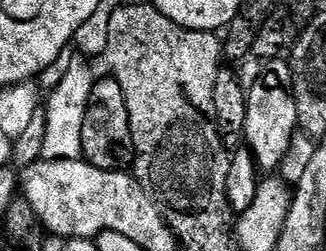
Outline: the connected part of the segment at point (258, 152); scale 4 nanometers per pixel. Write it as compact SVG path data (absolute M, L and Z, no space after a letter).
M268 60L263 63L260 75L247 87L246 118L242 121L247 149L256 158L261 171L276 172L284 162L288 149L292 146L292 137L298 134L300 117L296 93L292 90L292 67L284 60Z

